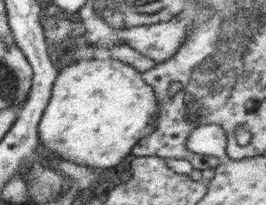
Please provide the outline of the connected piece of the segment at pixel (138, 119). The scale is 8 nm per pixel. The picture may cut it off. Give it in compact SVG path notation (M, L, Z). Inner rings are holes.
M115 59L71 62L59 69L51 98L38 124L41 153L56 154L76 165L112 170L132 152L139 139L156 129L157 109L153 87L143 81L137 69Z

